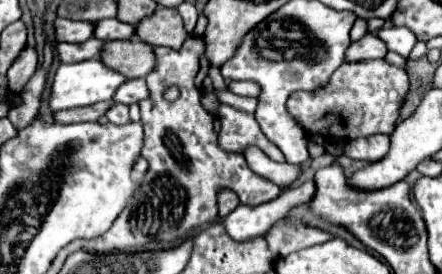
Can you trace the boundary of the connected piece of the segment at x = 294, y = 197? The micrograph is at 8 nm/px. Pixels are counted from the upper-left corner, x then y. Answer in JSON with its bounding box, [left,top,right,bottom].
[223,181,315,241]

